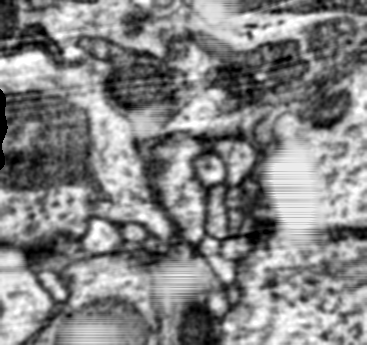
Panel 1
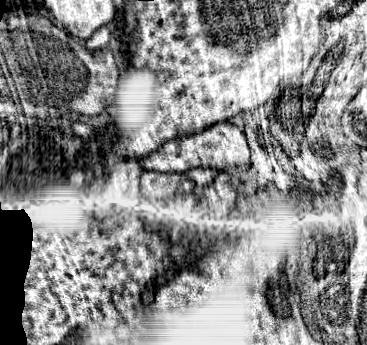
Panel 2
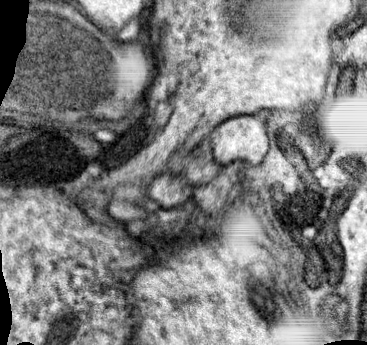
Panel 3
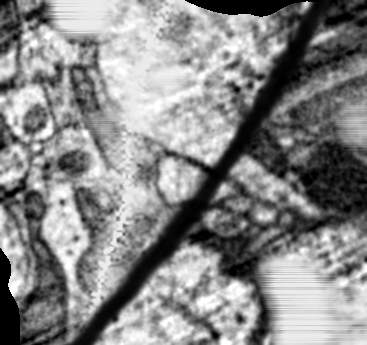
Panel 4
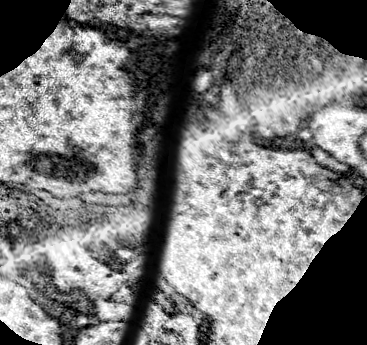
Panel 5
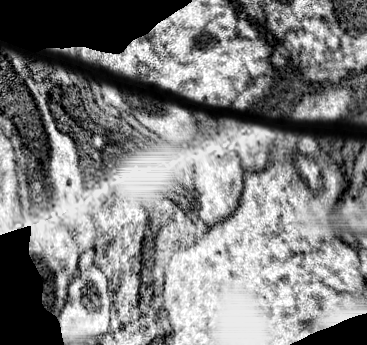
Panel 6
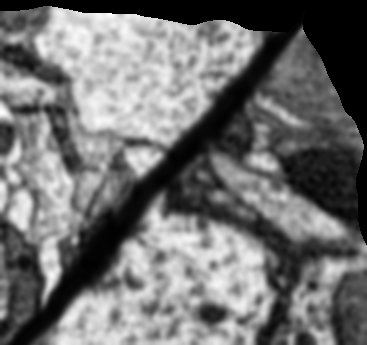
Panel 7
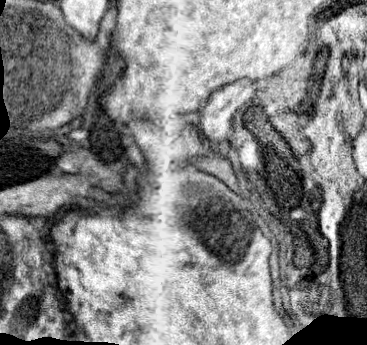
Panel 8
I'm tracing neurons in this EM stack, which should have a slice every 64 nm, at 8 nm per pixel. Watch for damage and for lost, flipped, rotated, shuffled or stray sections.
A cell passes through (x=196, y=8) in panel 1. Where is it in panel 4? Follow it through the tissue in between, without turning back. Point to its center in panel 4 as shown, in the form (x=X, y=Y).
(x=35, y=183)

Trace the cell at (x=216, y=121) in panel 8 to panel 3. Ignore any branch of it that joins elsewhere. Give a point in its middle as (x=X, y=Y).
(x=249, y=138)

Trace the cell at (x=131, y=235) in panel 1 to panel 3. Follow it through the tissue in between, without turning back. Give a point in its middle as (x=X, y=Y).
(x=164, y=111)

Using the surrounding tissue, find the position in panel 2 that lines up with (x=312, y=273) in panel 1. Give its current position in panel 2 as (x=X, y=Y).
(x=121, y=281)

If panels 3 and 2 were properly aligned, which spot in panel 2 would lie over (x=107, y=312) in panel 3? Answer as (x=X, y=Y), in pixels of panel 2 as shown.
(x=119, y=328)

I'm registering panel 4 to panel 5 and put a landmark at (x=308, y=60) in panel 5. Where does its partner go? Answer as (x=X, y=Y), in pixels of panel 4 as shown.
(x=360, y=69)

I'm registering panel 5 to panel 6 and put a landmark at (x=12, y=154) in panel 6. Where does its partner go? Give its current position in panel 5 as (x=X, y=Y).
(x=22, y=291)

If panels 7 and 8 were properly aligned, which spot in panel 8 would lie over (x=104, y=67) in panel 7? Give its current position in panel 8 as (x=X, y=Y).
(x=286, y=1)

